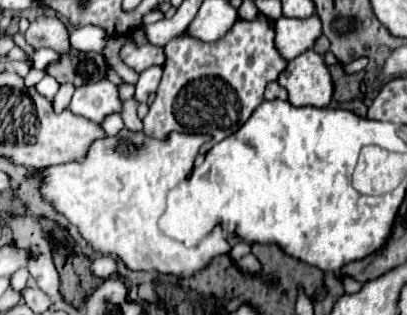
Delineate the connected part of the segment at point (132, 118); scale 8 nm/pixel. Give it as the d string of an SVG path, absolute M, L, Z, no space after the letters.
M134 99L124 103L124 111L122 113L124 113L122 119L124 119L124 125L126 125L128 131L142 131L142 121L138 119L137 102Z

